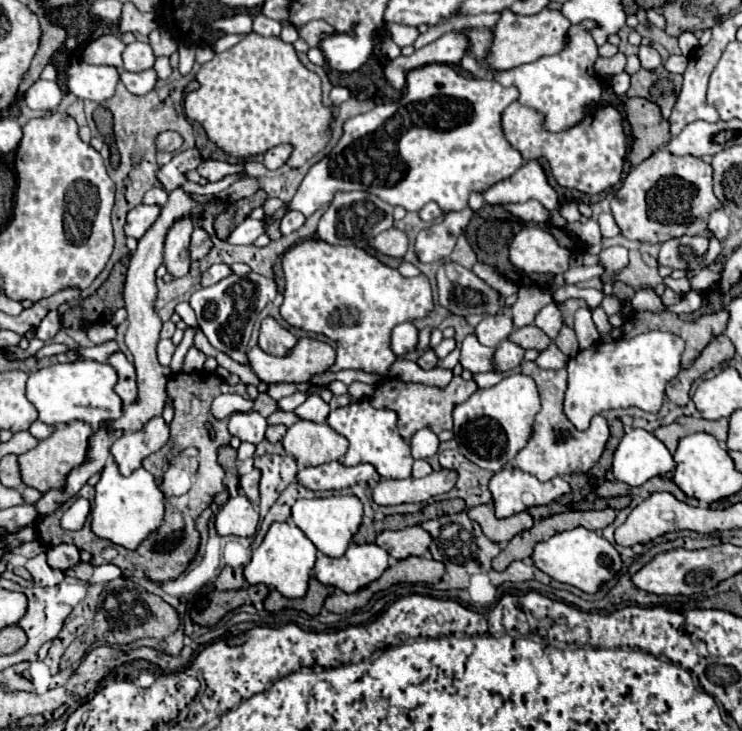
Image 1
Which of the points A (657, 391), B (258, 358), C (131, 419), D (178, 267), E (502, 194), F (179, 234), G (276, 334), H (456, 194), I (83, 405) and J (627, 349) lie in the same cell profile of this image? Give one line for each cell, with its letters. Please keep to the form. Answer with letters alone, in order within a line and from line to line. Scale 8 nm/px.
A J
B
C
D F
E
G
H
I

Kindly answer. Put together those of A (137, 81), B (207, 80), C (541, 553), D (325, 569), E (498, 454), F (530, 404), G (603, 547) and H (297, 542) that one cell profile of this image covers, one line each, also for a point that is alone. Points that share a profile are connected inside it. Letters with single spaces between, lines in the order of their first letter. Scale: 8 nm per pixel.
A
B
C G
D
E F
H

